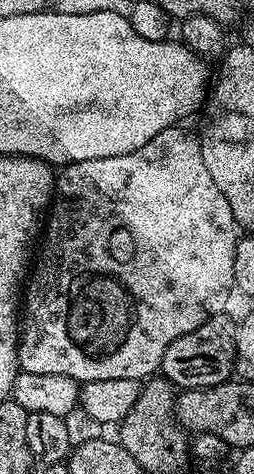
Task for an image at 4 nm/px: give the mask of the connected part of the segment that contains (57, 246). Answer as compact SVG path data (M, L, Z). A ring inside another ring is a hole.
M173 126L162 130L162 134L150 138L150 142L142 146L142 150L118 154L118 158L90 158L90 162L65 164L59 169L54 180L50 211L46 216L44 249L40 252L40 261L37 264L35 261L31 269L30 279L22 296L22 331L20 347L16 350L19 371L30 374L62 374L77 382L98 378L143 381L159 369L170 342L182 338L182 334L190 334L190 330L198 330L202 322L221 315L227 309L224 307L227 306L228 299L234 296L234 246L238 239L238 225L230 210L230 202L226 202L214 178L210 178L206 162L202 162L199 139L182 129L183 127Z

